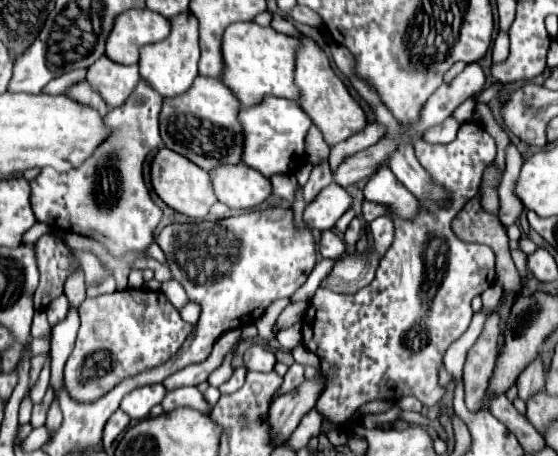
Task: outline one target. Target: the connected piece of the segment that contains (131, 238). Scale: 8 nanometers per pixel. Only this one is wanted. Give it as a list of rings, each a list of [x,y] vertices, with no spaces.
[[[140,81],[130,99],[124,105],[110,109],[104,117],[108,137],[96,147],[86,163],[66,173],[44,167],[40,175],[30,181],[30,203],[36,221],[96,239],[114,259],[124,257],[128,251],[146,251],[154,243],[154,229],[164,217],[162,209],[152,201],[144,181],[144,161],[150,151],[156,151],[162,145],[158,129],[160,109],[162,97]]]

